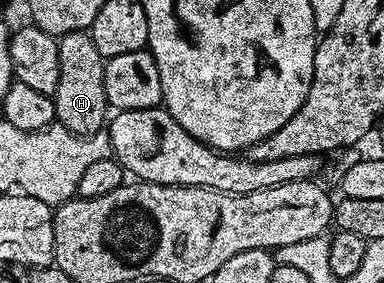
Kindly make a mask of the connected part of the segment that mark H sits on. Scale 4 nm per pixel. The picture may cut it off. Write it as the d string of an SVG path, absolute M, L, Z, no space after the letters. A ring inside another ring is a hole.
M77 30L58 38L60 56L60 84L52 96L57 125L68 128L68 132L83 136L97 135L97 130L107 125L108 107L104 96L104 68L106 63L96 52L89 33Z

